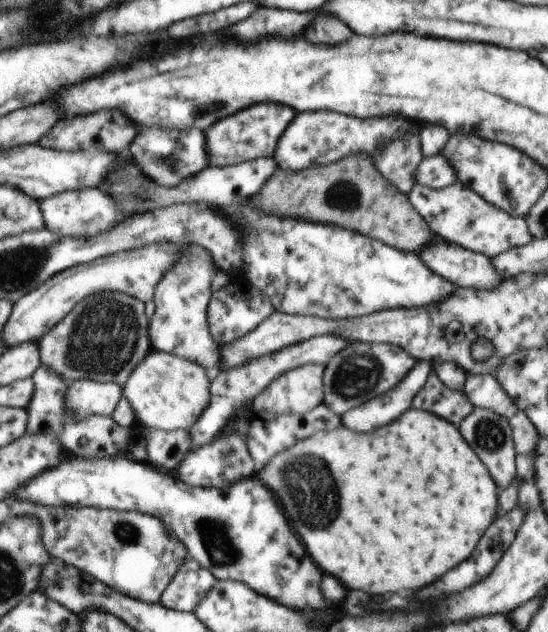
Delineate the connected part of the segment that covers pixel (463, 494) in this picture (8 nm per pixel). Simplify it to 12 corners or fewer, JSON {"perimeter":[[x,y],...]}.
{"perimeter":[[422,409],[256,476],[346,588],[416,592],[498,508]]}

